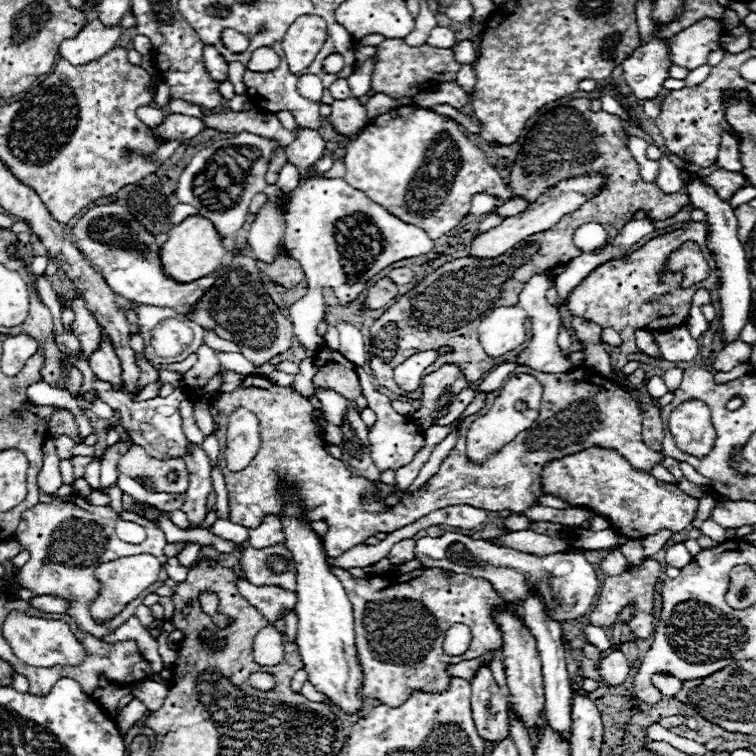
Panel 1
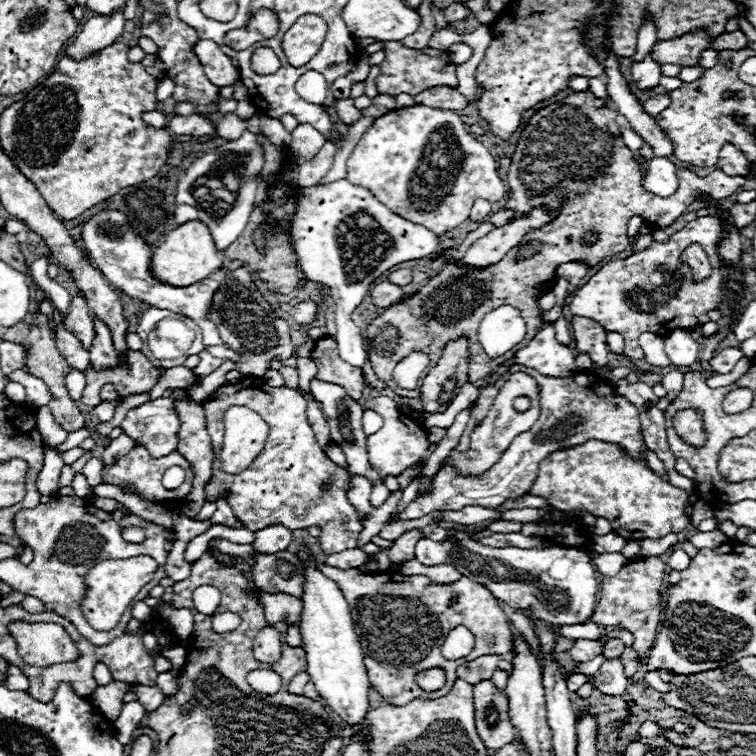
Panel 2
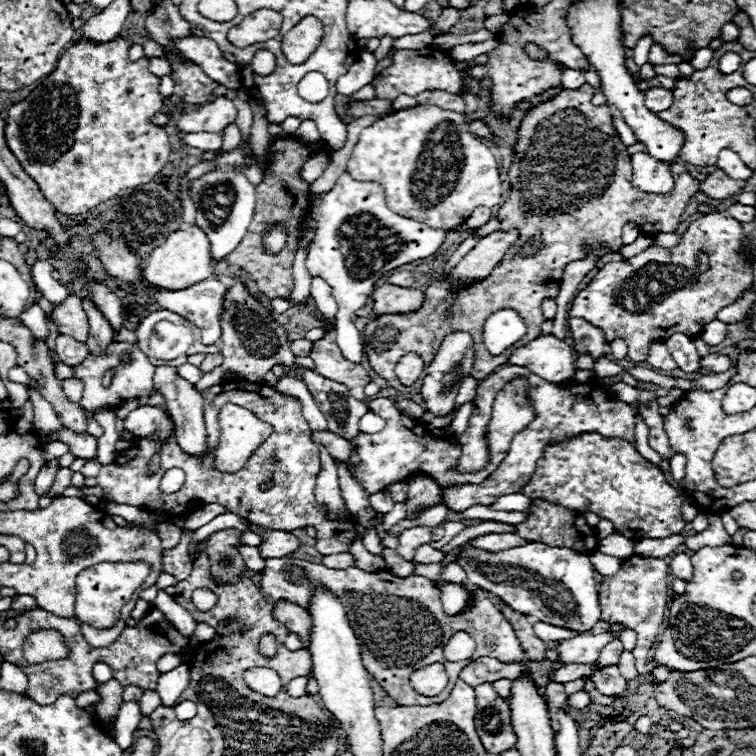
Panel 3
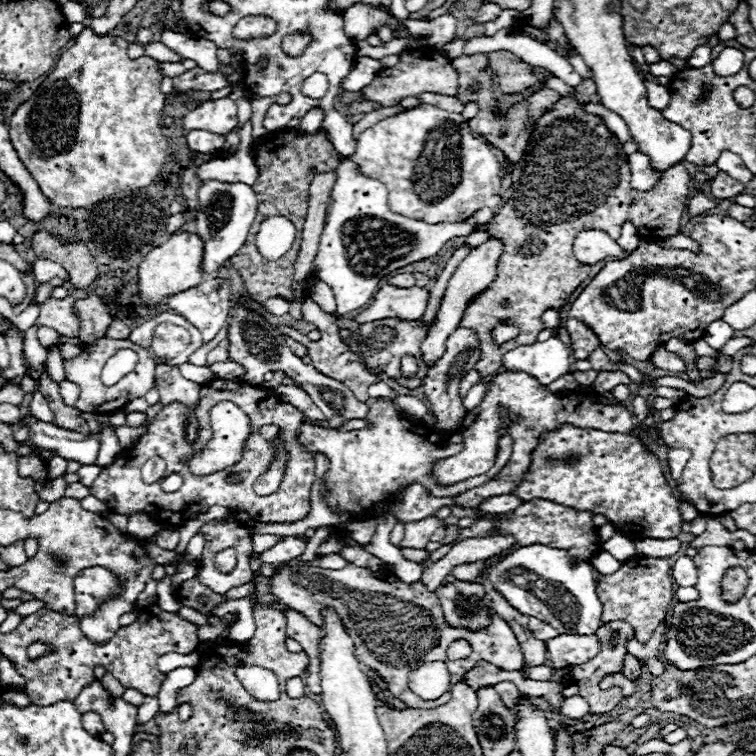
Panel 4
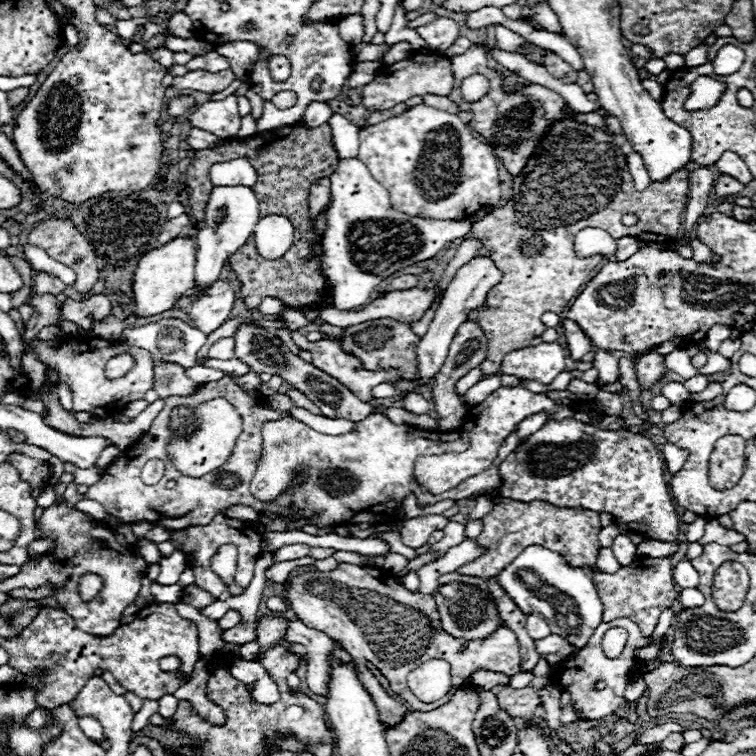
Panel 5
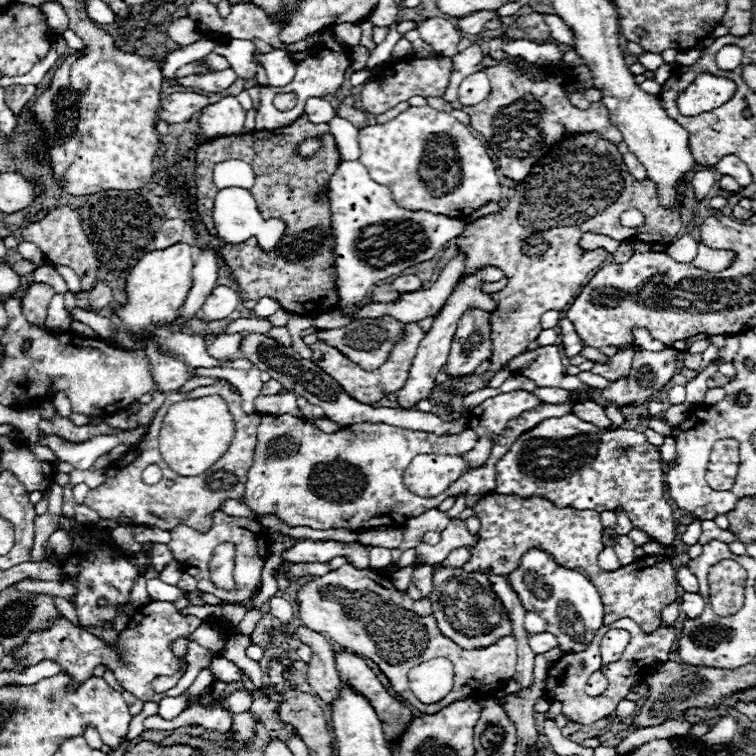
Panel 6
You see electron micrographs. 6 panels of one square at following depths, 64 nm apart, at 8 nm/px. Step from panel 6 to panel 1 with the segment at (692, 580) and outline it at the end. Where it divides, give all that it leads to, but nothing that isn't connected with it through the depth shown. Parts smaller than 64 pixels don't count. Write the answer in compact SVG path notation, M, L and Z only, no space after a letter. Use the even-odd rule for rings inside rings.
M678 542L678 544L672 544L672 546L666 546L664 552L666 552L666 562L672 564L672 566L676 566L676 568L684 568L684 566L692 560L692 556L690 556L690 552L686 550L684 542Z

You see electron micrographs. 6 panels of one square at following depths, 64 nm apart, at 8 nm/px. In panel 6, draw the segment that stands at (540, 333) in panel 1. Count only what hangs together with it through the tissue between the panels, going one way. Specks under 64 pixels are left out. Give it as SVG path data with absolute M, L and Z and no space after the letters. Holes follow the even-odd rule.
M540 346L532 352L522 352L520 356L514 356L506 370L526 376L534 380L540 388L558 386L564 390L588 390L578 378L564 378L564 364L562 364L562 352L558 346Z

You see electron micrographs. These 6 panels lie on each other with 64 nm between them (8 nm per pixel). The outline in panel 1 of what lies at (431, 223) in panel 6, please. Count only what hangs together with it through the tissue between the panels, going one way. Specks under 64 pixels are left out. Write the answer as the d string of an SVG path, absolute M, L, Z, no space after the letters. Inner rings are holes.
M298 128L298 138L286 146L288 162L300 172L298 186L282 204L286 220L286 252L302 266L308 292L288 308L294 334L305 350L306 358L314 358L324 338L317 333L323 319L320 312L322 288L332 288L340 302L352 302L366 288L366 282L392 262L428 254L434 242L422 228L406 224L392 216L386 208L372 202L364 192L348 186L342 178L308 178L308 170L320 160L324 140L310 128ZM338 324L336 326L340 332L340 354L350 360L354 366L362 366L364 358L366 358L366 350L364 350L364 340L362 334L350 326L350 324Z

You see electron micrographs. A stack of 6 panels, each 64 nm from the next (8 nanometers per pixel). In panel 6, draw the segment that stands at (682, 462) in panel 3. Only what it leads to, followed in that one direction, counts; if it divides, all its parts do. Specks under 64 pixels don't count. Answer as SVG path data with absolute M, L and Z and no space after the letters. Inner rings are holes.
M664 438L664 444L658 450L662 454L664 464L674 464L676 462L676 442L674 442L674 438Z

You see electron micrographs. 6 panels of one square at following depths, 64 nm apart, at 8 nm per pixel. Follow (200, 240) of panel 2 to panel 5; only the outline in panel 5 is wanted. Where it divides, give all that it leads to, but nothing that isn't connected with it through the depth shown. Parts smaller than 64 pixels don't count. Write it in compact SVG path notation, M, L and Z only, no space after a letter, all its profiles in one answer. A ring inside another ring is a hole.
M174 238L168 244L154 248L144 254L134 272L134 298L136 298L136 316L160 314L174 306L174 302L186 294L188 288L196 286L194 280L196 268L196 240L194 238Z

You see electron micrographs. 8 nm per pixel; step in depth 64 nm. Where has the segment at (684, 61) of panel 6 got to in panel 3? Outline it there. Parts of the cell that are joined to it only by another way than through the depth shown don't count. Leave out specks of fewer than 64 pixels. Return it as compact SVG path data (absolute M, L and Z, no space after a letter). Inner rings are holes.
M698 48L690 60L690 64L696 68L696 70L704 70L710 66L710 60L712 60L714 52L710 48Z

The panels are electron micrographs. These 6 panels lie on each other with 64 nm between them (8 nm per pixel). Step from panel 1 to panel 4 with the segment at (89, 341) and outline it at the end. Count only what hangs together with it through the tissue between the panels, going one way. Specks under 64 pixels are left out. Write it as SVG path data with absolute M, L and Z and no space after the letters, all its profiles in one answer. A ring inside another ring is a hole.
M66 296L64 300L48 298L44 304L40 304L38 326L48 326L62 336L78 338L80 318L74 314L74 302L76 298L72 296Z

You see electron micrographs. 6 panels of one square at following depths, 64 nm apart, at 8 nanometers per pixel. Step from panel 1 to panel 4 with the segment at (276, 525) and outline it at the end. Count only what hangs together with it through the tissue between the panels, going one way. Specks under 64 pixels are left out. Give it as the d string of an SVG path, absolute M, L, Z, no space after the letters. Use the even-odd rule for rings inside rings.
M284 536L272 548L264 550L260 554L260 560L268 562L268 564L272 564L272 562L288 562L288 560L300 556L302 552L304 552L304 542L302 540L298 540L294 536Z

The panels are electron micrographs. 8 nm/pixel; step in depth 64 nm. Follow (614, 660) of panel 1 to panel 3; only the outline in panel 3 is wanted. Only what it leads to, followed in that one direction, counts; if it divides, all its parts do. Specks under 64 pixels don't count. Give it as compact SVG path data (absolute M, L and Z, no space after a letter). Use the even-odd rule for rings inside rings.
M618 666L602 668L592 676L592 682L596 684L596 690L606 696L622 696L628 688L628 682L622 678Z

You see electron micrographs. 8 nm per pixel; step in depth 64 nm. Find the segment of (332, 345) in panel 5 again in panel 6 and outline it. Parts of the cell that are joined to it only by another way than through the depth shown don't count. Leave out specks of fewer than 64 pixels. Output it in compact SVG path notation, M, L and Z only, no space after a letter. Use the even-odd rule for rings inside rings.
M406 324L406 326L404 326L404 332L406 332L406 340L398 342L398 344L394 346L394 350L392 350L388 362L382 364L378 370L372 370L372 372L362 370L356 362L352 362L350 358L346 358L338 348L332 348L332 346L328 346L328 344L324 344L324 342L316 342L316 344L310 346L312 352L314 352L312 362L314 362L318 368L322 368L324 372L328 372L352 398L356 398L356 400L360 400L360 402L364 402L364 404L374 404L374 402L378 402L380 398L384 398L386 394L400 390L400 388L404 386L406 378L408 378L408 368L410 368L412 358L414 358L414 354L416 354L418 342L424 338L424 330L422 330L418 324Z

